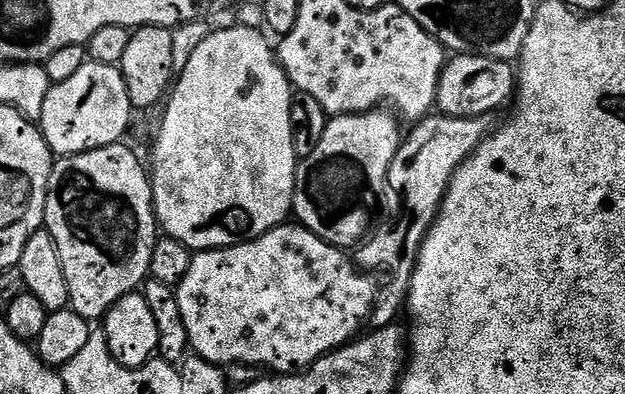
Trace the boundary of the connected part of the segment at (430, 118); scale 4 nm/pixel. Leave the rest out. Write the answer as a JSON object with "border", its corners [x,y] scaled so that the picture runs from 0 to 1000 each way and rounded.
{"border":[[[691,284],[669,302],[658,332],[638,363],[635,396],[619,439],[619,470],[627,495],[640,503],[638,546],[627,574],[608,571],[594,602],[566,637],[565,655],[582,688],[626,685],[626,718],[608,734],[600,784],[590,810],[602,838],[627,825],[642,797],[658,728],[658,703],[674,640],[674,619],[702,546],[702,523],[715,495],[718,467],[731,426],[794,327],[790,287],[763,292],[762,299],[733,299]]]}

